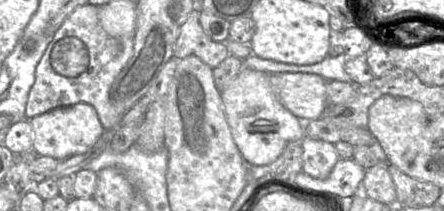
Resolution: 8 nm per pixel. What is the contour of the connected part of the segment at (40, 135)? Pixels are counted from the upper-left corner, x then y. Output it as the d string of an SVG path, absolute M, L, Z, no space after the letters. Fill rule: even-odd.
M86 103L60 107L29 121L33 133L33 152L38 156L49 156L58 160L90 151L105 131L96 109Z

